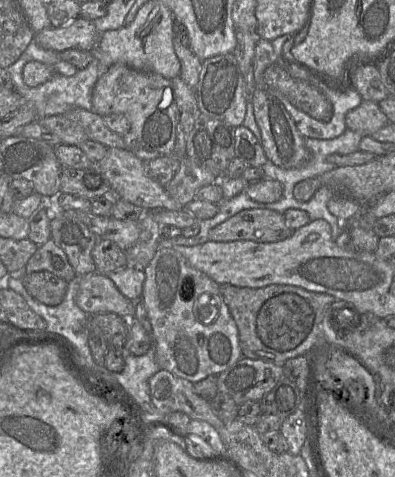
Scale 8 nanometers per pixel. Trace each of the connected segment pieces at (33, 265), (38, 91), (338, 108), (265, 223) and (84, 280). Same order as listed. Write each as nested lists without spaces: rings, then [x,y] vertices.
[[[52,238],[38,246],[24,269],[25,273],[37,271],[49,271],[67,282],[76,276],[66,253]]]
[[[32,40],[18,60],[7,67],[6,70],[13,81],[14,90],[21,96],[23,103],[30,104],[34,107],[34,110],[37,113],[37,118],[61,115],[73,108],[82,108],[92,111],[93,88],[105,70],[102,69],[98,61],[97,47],[95,46],[91,52],[93,53],[93,60],[91,63],[86,68],[78,70],[73,76],[64,76],[55,73],[45,83],[37,87],[29,87],[25,84],[22,74],[26,63],[30,61],[38,61],[49,66],[54,66],[60,61],[60,52],[41,48],[34,40]]]
[[[259,38],[255,49],[254,79],[256,88],[278,99],[293,118],[304,138],[333,139],[347,128],[346,114],[360,105],[361,95],[352,87],[345,92],[331,90],[303,67],[290,64],[275,53],[271,41]]]
[[[251,208],[212,228],[208,237],[215,242],[249,240],[271,243],[290,237],[293,231],[286,225],[283,214],[271,209]]]
[[[97,271],[81,277],[76,304],[88,315],[112,312],[125,319],[134,318],[135,302],[126,298],[107,275]]]

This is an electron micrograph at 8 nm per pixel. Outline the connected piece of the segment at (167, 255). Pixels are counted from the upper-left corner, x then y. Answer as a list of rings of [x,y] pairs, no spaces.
[[[158,246],[154,257],[143,271],[145,281],[141,300],[152,324],[156,340],[156,362],[161,369],[195,383],[209,375],[220,374],[243,357],[237,325],[218,283],[192,267],[173,246]]]

